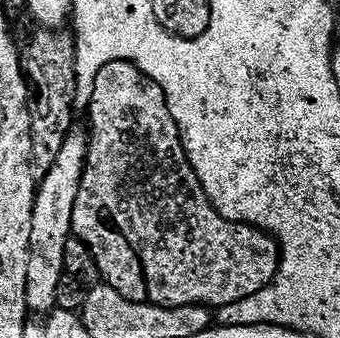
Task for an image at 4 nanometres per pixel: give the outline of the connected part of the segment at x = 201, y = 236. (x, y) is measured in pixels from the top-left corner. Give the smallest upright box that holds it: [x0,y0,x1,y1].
[73,62,281,308]

